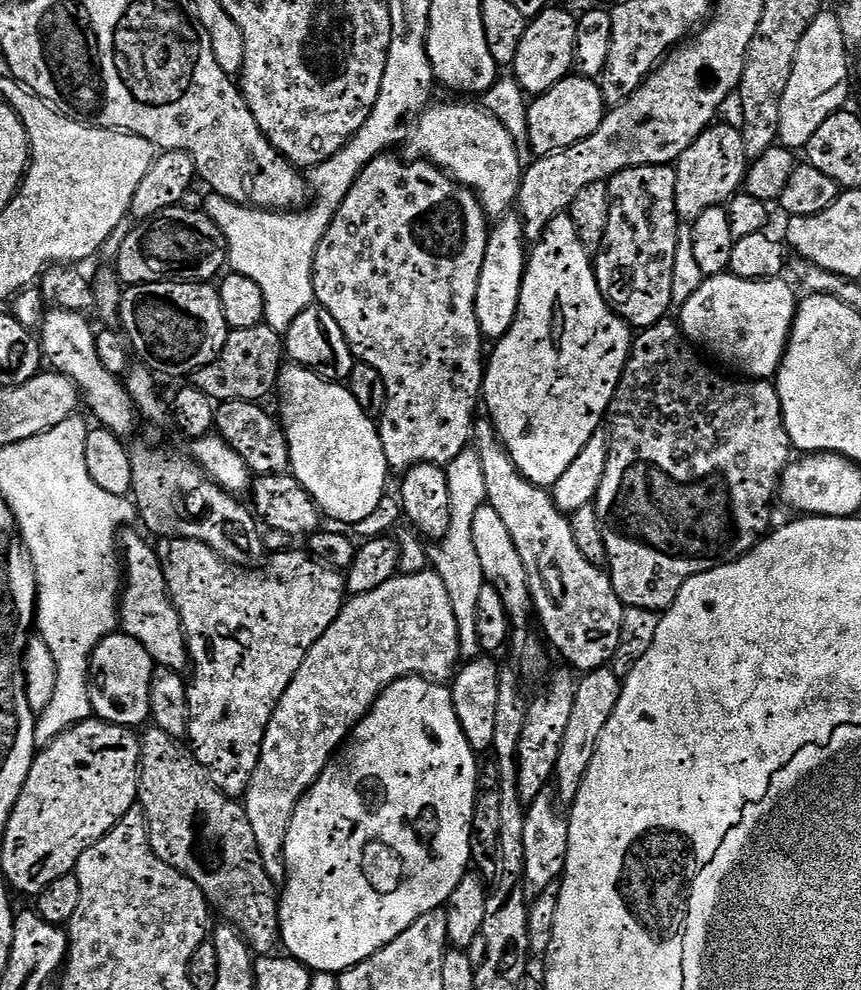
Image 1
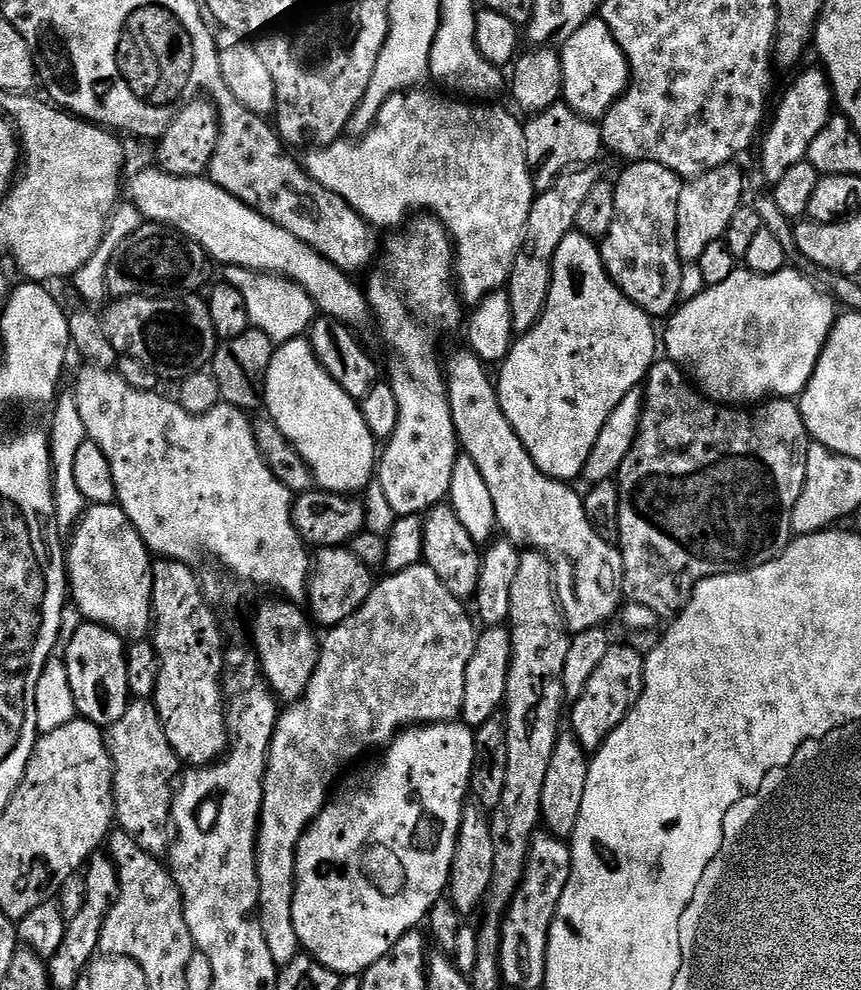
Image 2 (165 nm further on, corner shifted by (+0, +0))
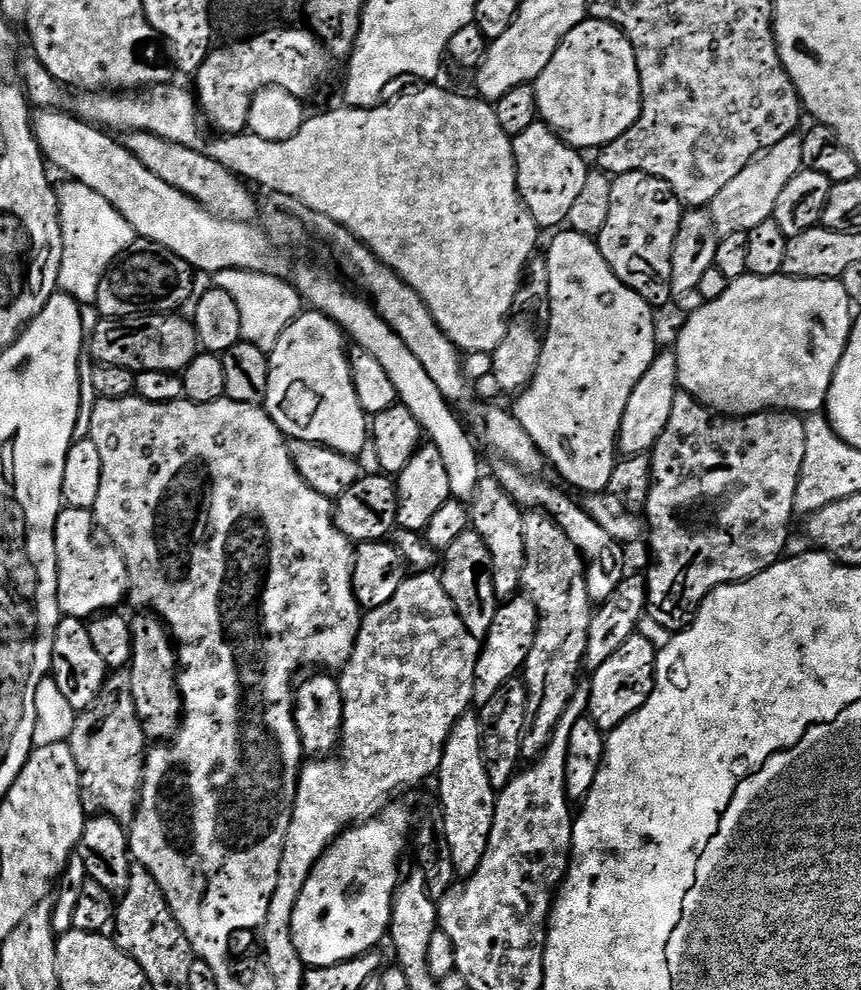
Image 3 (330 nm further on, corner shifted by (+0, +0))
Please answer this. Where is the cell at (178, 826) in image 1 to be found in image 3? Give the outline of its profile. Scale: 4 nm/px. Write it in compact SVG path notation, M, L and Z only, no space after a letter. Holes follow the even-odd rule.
M116 670L104 681L104 690L100 699L91 709L77 715L72 736L66 742L78 762L80 771L80 790L84 799L93 809L99 810L105 816L112 816L125 826L131 825L136 819L136 809L140 806L140 788L144 784L144 762L150 748L150 741L144 735L138 722L138 710L134 706L134 694L130 686L130 671Z

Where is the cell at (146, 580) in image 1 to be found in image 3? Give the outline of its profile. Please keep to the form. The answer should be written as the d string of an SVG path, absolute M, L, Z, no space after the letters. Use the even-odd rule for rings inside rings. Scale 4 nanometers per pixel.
M63 507L56 523L56 557L58 558L58 602L64 616L87 621L111 613L130 596L132 583L126 562L117 548L96 541L98 529L94 516L86 508Z

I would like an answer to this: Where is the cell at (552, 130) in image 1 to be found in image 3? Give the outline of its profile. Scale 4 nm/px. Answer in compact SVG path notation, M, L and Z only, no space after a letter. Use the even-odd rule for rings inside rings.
M543 122L532 124L522 130L522 134L513 136L512 149L516 163L516 189L534 222L542 230L559 229L567 221L574 202L584 189L590 171L590 165L584 161L585 153L570 147L555 130Z

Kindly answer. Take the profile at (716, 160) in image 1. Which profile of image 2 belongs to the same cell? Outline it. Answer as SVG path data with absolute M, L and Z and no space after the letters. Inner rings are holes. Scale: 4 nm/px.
M736 162L723 164L706 174L691 177L681 187L676 207L676 241L681 261L699 262L702 253L711 243L724 239L726 226L730 226L730 218L734 218L734 210L738 210L745 203L744 176L738 165Z

